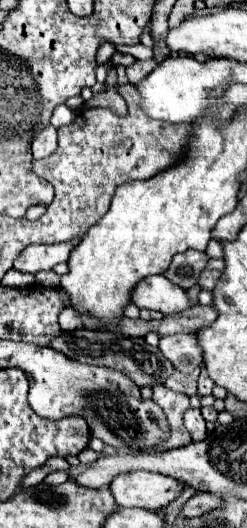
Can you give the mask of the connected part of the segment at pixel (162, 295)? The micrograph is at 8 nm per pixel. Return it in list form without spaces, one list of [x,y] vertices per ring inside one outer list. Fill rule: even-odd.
[[[148,276],[140,280],[132,288],[132,298],[130,298],[138,308],[150,308],[158,310],[164,316],[182,312],[184,308],[190,306],[190,300],[186,296],[186,290],[180,286],[172,284],[164,276]]]

